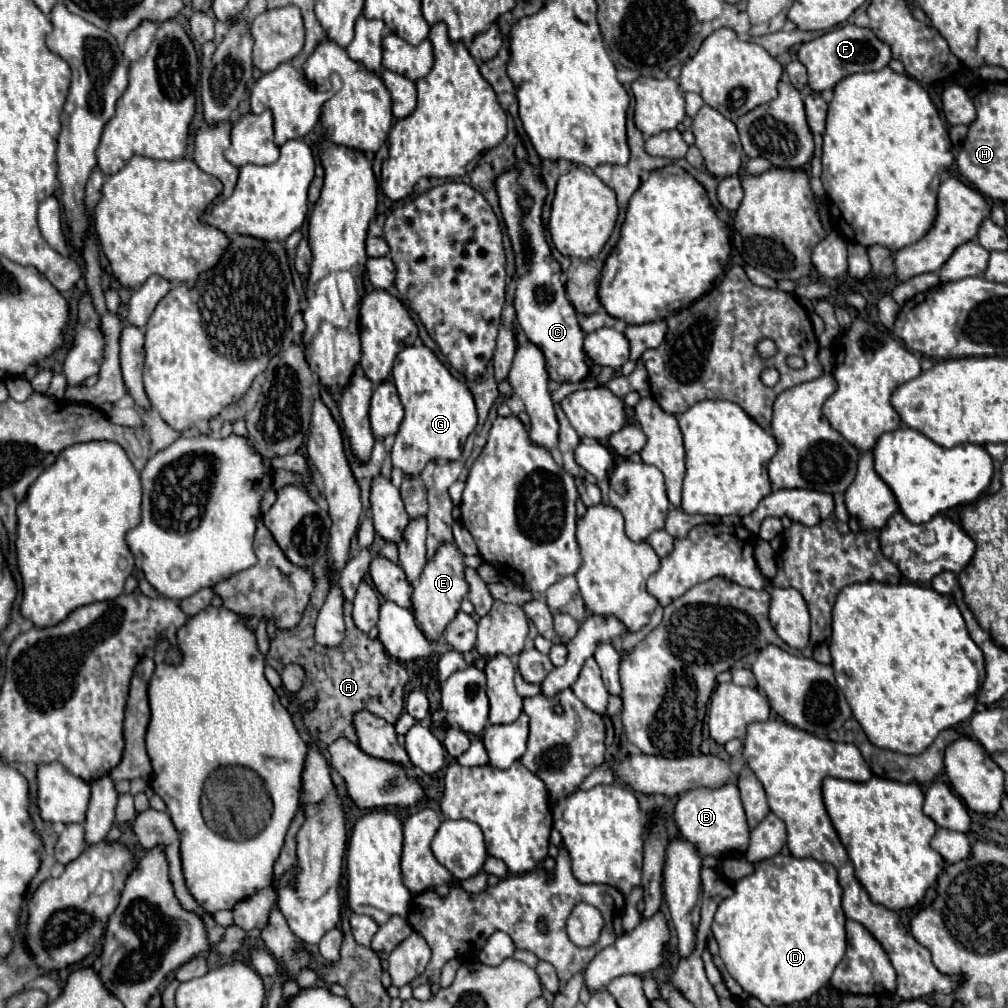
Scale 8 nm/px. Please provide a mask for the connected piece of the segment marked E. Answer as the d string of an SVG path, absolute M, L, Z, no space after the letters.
M444 542L436 550L434 558L426 562L420 578L414 582L414 594L412 594L412 602L414 602L414 610L416 610L414 616L416 616L420 630L424 632L424 636L428 640L438 640L444 634L448 622L460 610L460 602L468 596L464 568L466 566L464 566L462 552L452 542Z

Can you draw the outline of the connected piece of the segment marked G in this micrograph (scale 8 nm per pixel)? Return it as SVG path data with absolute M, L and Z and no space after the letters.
M404 346L396 356L392 378L404 404L404 420L392 446L392 464L408 476L424 470L426 462L436 458L456 460L466 436L476 428L476 406L464 382L456 380L450 370L436 358L428 346Z

